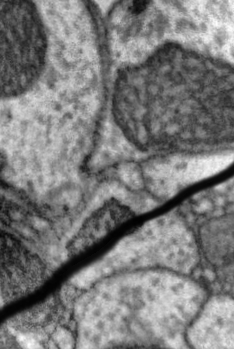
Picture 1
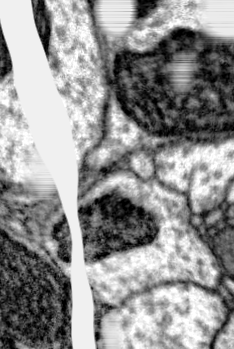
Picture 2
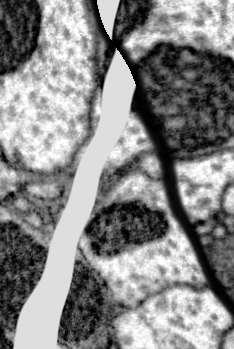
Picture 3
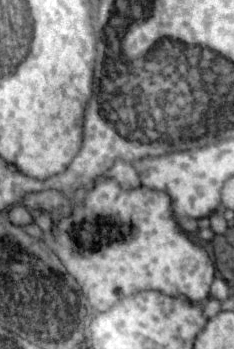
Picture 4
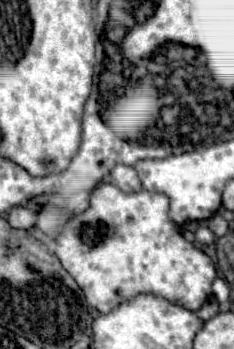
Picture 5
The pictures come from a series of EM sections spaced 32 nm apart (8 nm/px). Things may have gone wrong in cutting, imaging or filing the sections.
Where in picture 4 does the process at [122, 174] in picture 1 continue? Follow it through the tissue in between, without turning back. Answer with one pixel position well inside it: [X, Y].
[125, 174]

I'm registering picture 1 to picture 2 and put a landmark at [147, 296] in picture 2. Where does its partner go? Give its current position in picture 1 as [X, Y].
[119, 283]

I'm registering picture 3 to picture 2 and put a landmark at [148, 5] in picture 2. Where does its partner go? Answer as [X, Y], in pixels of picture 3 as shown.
[133, 17]

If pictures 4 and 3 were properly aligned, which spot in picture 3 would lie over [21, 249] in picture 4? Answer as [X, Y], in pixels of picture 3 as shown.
[23, 240]

